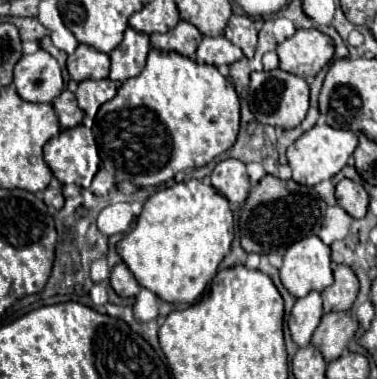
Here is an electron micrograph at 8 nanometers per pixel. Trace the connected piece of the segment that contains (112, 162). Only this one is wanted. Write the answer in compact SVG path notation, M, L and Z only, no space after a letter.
M151 50L143 72L133 80L125 80L117 96L97 112L93 130L101 152L101 164L117 182L129 180L137 188L159 186L181 170L209 164L235 144L239 132L239 98L233 84L221 76L215 66L197 64L177 52Z

